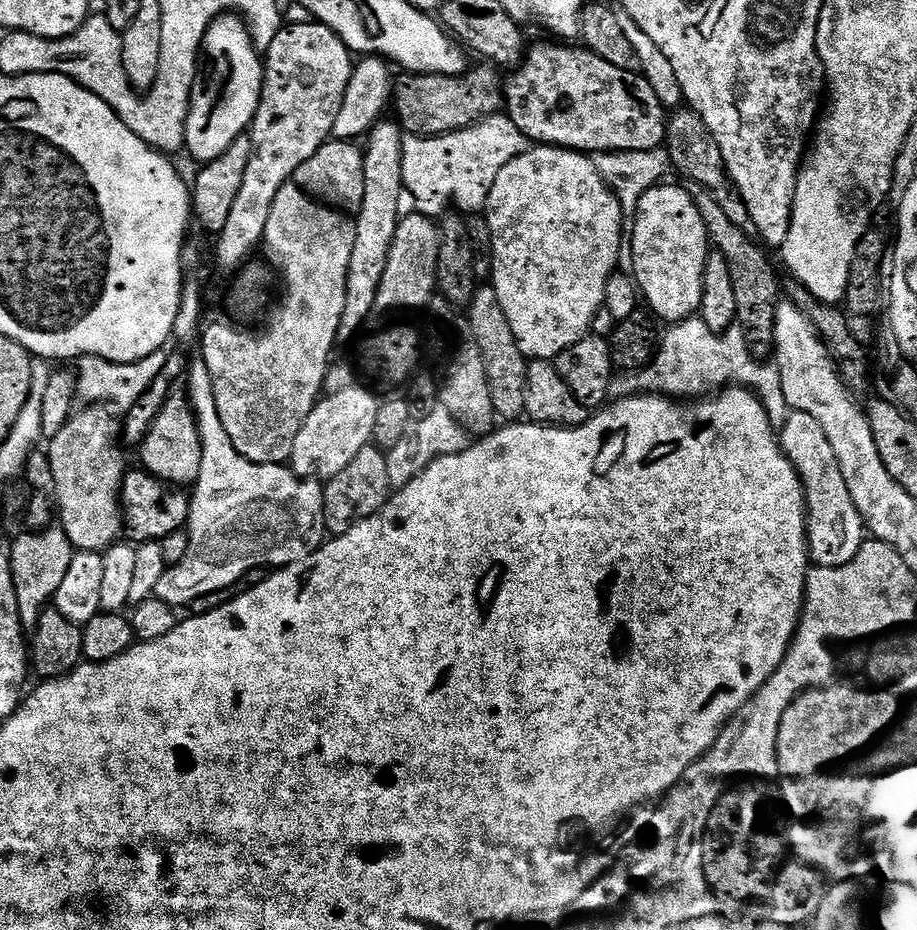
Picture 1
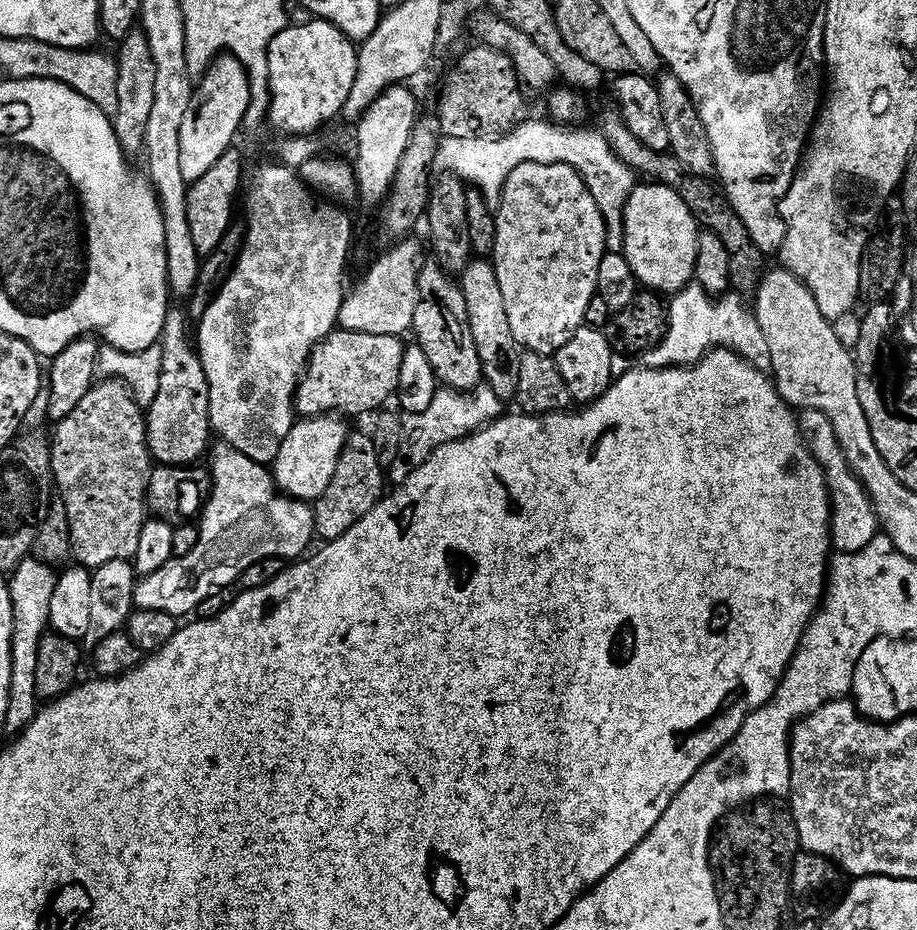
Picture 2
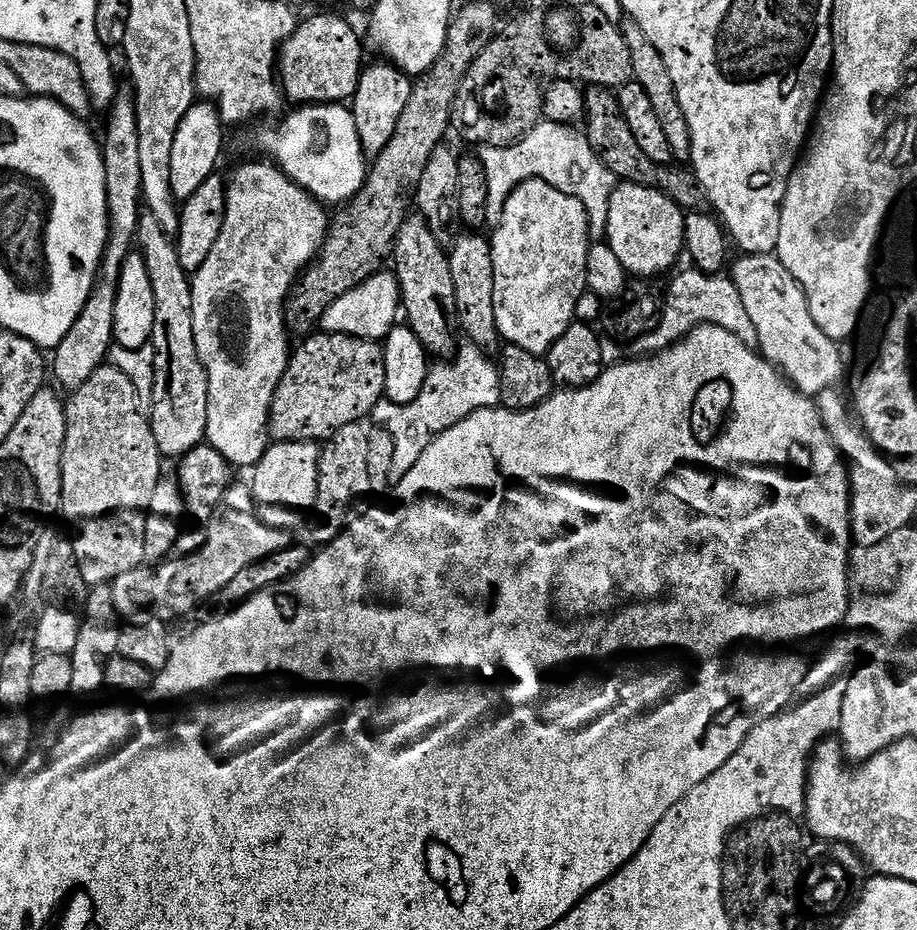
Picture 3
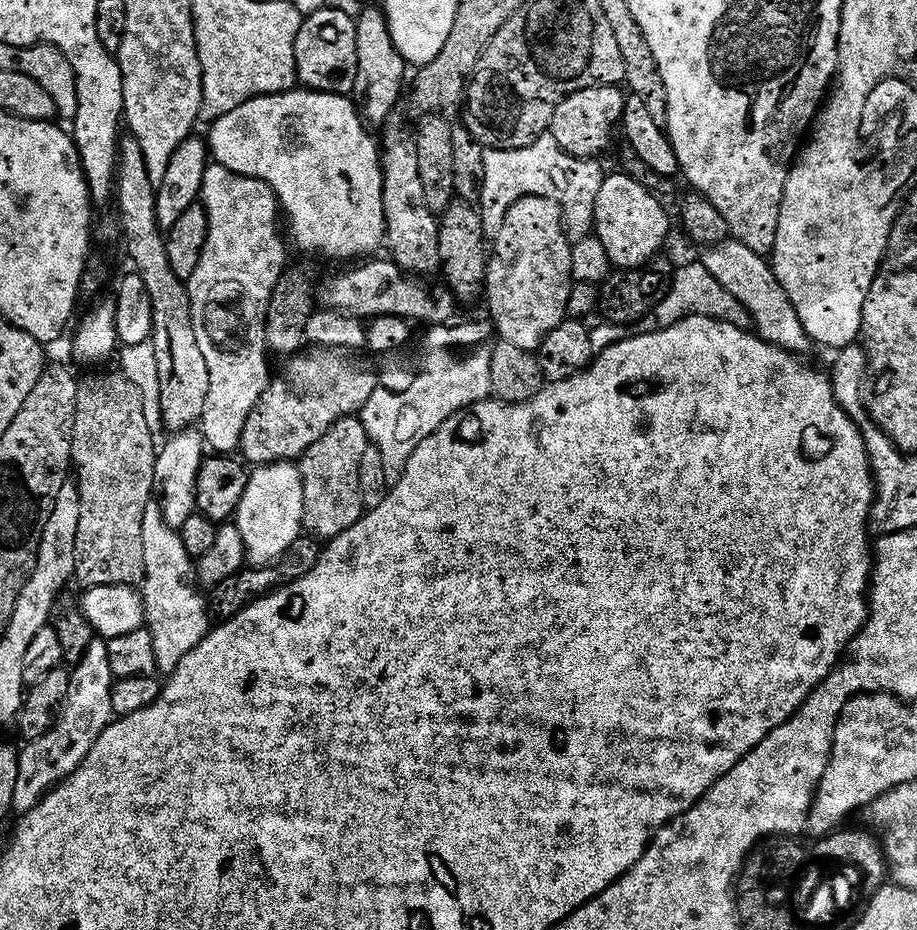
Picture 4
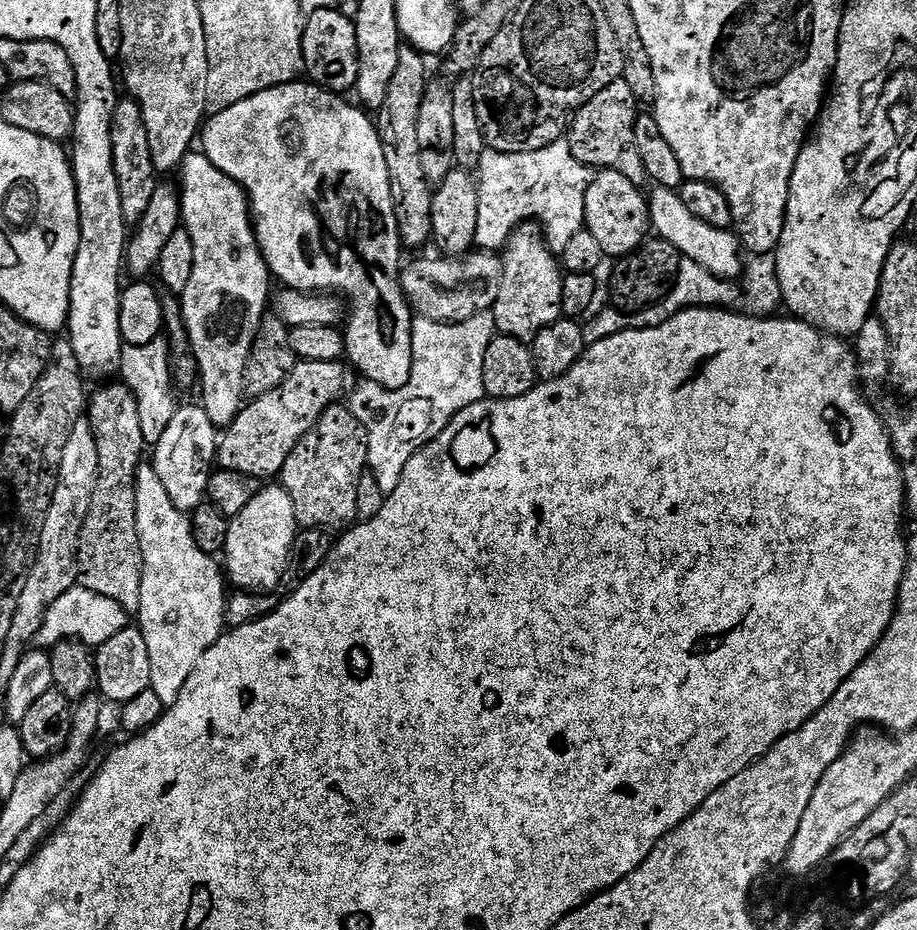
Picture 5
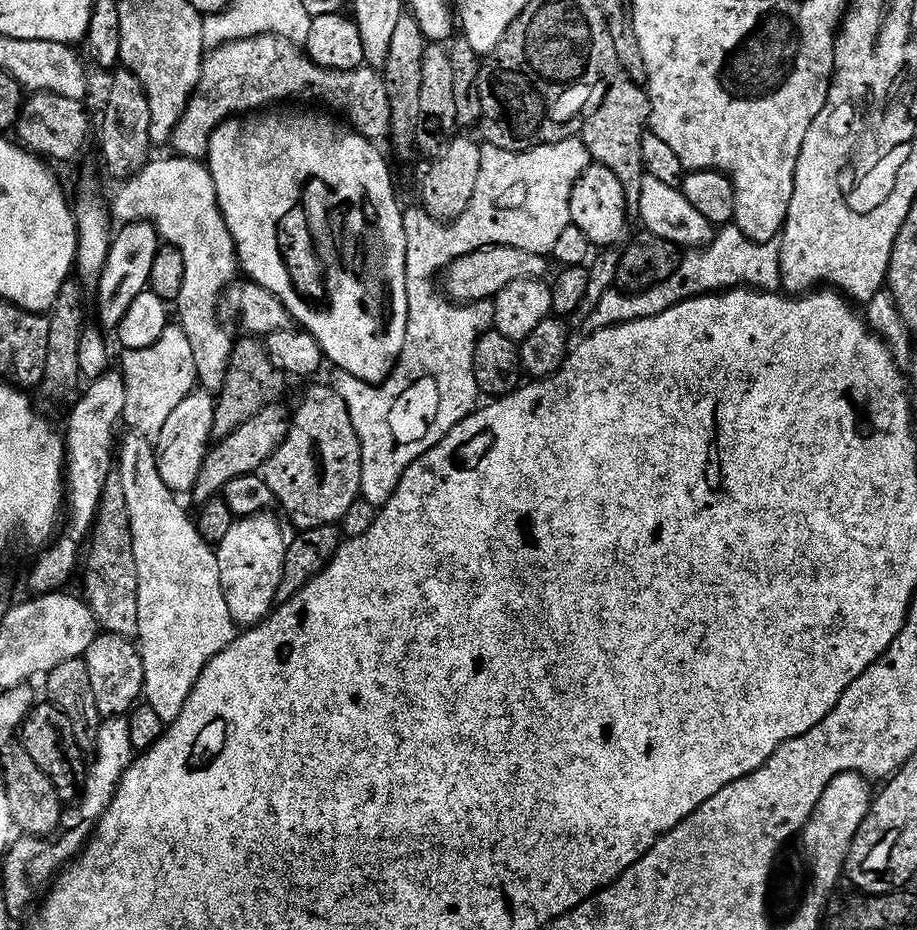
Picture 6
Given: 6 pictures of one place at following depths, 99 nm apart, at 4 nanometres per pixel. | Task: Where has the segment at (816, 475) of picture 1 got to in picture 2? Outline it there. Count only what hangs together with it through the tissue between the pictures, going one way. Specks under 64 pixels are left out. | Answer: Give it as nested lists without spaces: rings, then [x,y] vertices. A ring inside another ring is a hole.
[[[803,409],[798,416],[800,437],[812,451],[812,457],[820,463],[820,469],[828,483],[828,496],[832,499],[832,547],[837,553],[857,552],[866,550],[870,542],[881,531],[880,519],[876,517],[876,508],[864,483],[856,477],[850,462],[846,460],[846,454],[842,452],[842,446],[838,444],[838,434],[834,434],[834,425],[830,418],[822,414],[822,410]]]

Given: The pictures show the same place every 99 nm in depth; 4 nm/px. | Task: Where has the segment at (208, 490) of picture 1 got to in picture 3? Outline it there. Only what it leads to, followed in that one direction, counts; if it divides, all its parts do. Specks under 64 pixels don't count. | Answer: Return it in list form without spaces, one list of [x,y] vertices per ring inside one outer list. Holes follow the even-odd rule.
[[[233,483],[232,489],[226,494],[224,504],[215,520],[207,525],[208,538],[206,544],[194,554],[169,558],[155,566],[141,566],[130,570],[130,574],[122,574],[113,580],[110,587],[116,614],[121,621],[129,625],[148,623],[151,620],[171,621],[171,616],[184,616],[195,610],[199,604],[207,602],[211,596],[219,597],[223,593],[226,582],[232,581],[241,570],[246,570],[254,562],[288,547],[289,533],[283,528],[271,528],[260,516],[256,499],[252,496],[251,487],[247,483]]]

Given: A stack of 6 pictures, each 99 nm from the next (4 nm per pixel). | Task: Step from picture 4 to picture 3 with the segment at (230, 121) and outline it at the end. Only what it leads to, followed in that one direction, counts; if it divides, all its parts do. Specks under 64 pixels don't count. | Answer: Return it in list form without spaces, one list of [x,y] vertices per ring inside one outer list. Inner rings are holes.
[[[343,103],[300,106],[295,110],[297,112],[290,113],[280,125],[268,124],[265,128],[258,129],[252,136],[253,146],[258,151],[265,152],[268,155],[265,157],[275,162],[281,172],[286,173],[293,182],[311,192],[325,205],[343,205],[351,201],[352,197],[364,189],[370,171],[369,161],[365,157],[362,142],[359,141],[358,126],[353,113]]]

